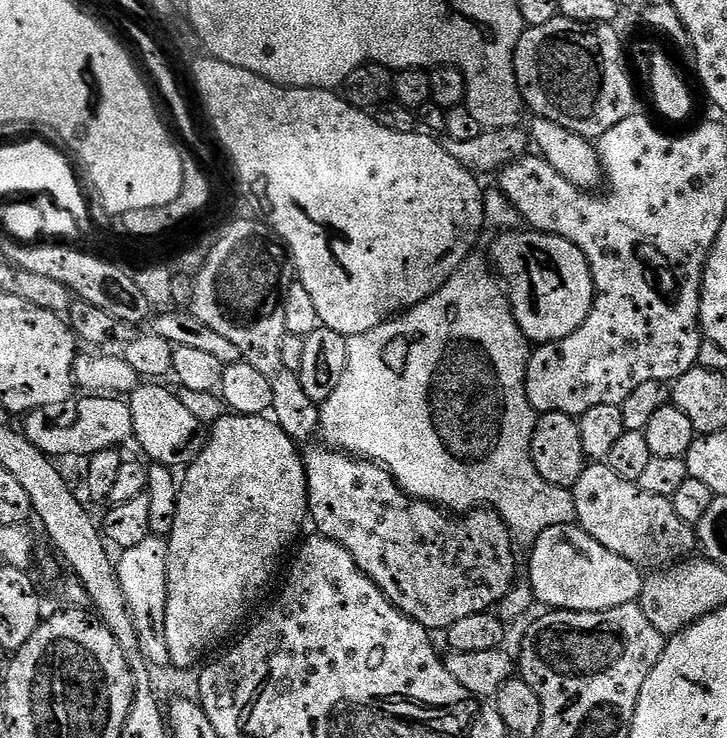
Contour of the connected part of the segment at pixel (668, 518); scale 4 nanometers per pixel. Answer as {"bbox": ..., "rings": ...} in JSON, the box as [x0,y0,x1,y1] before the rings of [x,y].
{"bbox":[574,462,697,562],"rings":[[[607,462],[589,463],[576,480],[574,491],[576,491],[576,512],[580,515],[579,523],[598,542],[605,544],[610,550],[621,552],[623,556],[629,558],[649,556],[652,560],[672,562],[677,558],[687,557],[697,547],[697,529],[681,518],[669,497],[643,489],[635,479],[618,474],[618,470],[614,470]]]}

